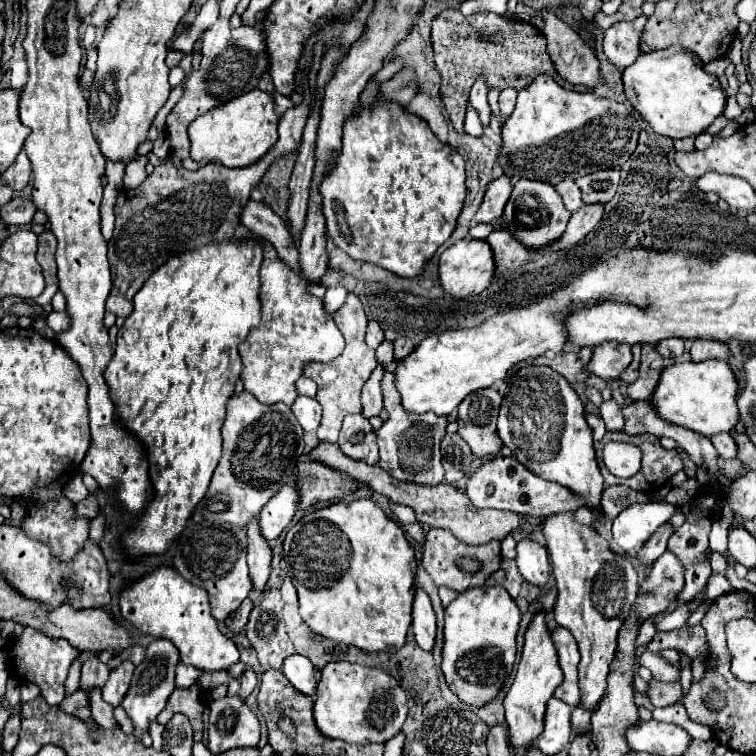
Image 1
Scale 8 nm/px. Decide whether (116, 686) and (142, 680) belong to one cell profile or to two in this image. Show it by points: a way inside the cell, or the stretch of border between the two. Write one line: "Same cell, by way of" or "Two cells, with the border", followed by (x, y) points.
Two cells, with the border (121, 706), (123, 699), (126, 697), (126, 694), (130, 689), (132, 678), (134, 675), (134, 670), (136, 667)

